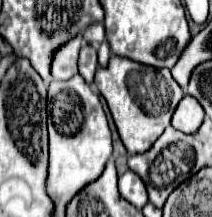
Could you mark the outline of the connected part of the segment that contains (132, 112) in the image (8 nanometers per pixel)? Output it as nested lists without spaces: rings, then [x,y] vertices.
[[[110,56],[110,62],[106,68],[98,66],[96,70],[96,78],[94,78],[94,86],[96,90],[104,96],[108,108],[110,108],[110,114],[114,118],[114,124],[118,128],[118,134],[126,146],[126,150],[130,154],[138,154],[138,152],[146,152],[154,142],[156,138],[162,134],[162,130],[170,124],[170,118],[172,118],[172,112],[174,108],[178,106],[178,102],[182,100],[184,92],[182,88],[174,82],[174,78],[170,76],[170,70],[154,70],[150,66],[144,66],[144,82],[142,82],[142,94],[148,98],[146,102],[150,104],[150,112],[146,112],[142,108],[140,102],[136,102],[136,98],[130,94],[130,88],[128,88],[128,80],[140,80],[140,74],[142,74],[142,64],[130,60],[130,58],[120,58],[120,56]]]

